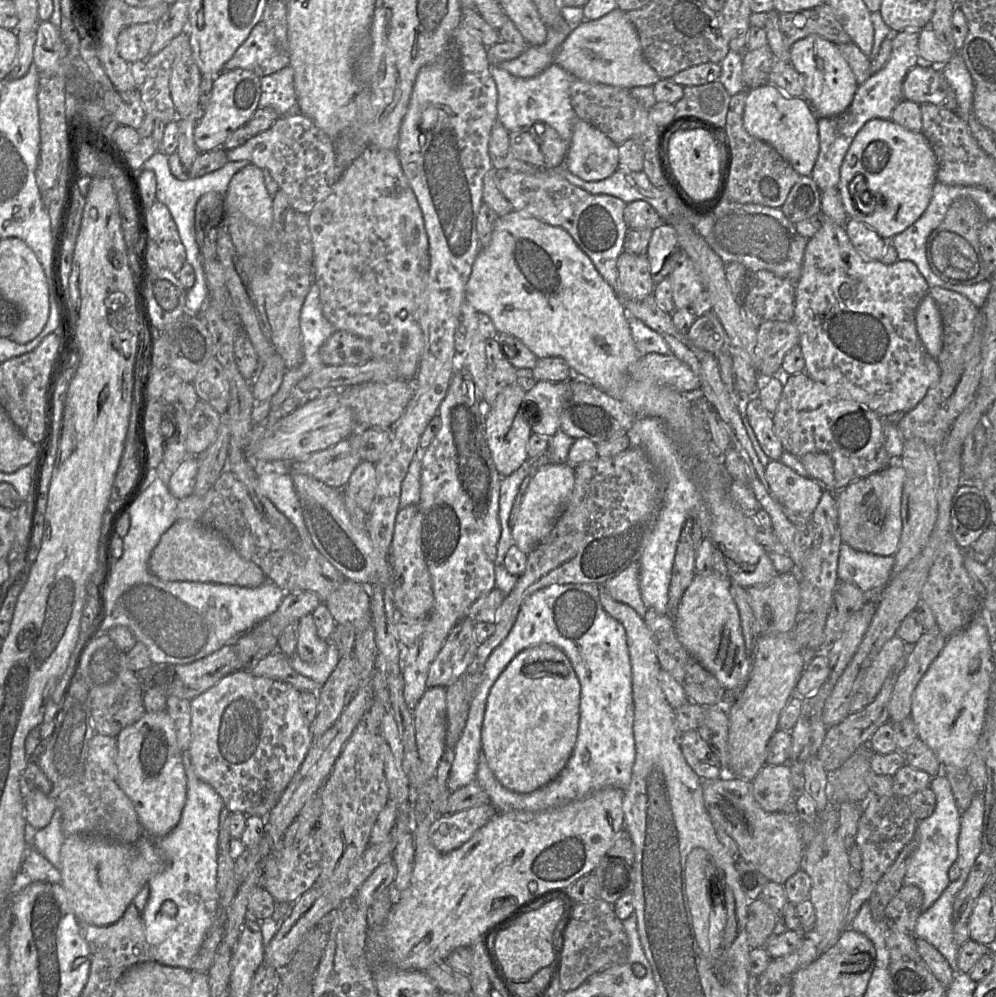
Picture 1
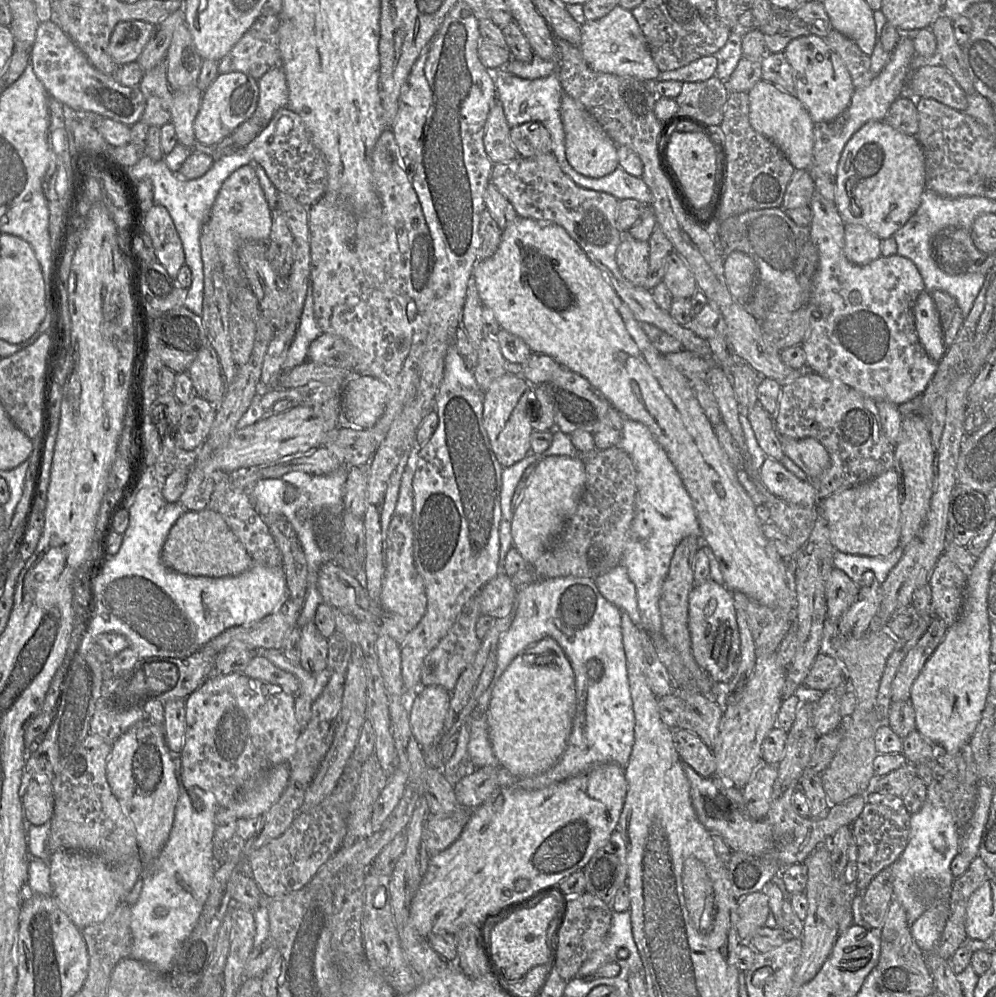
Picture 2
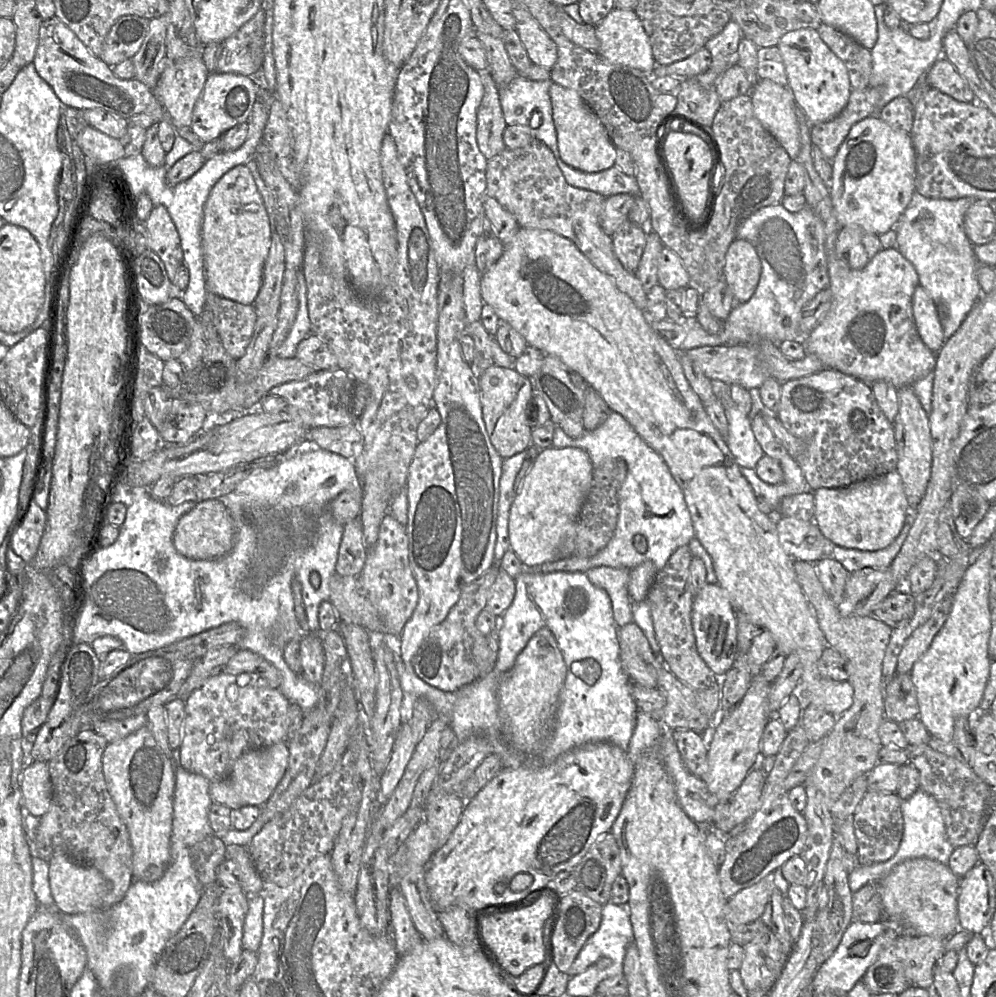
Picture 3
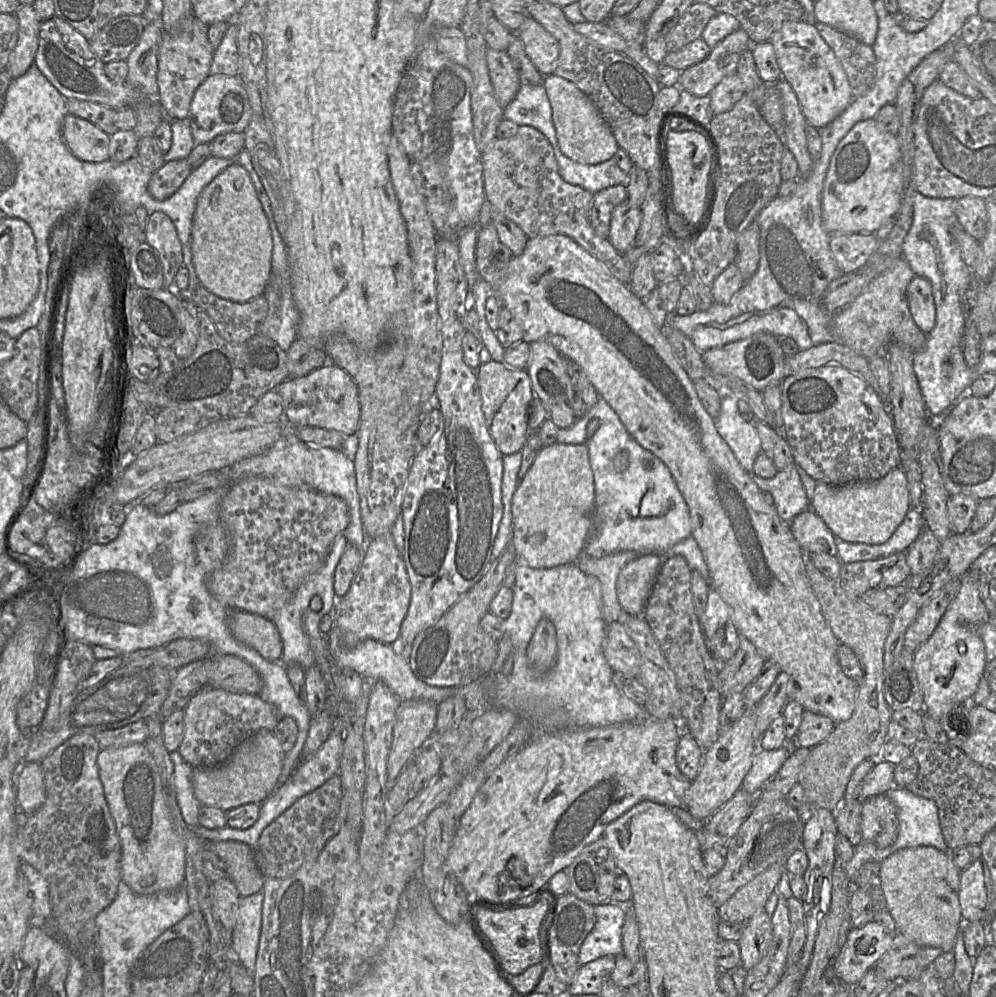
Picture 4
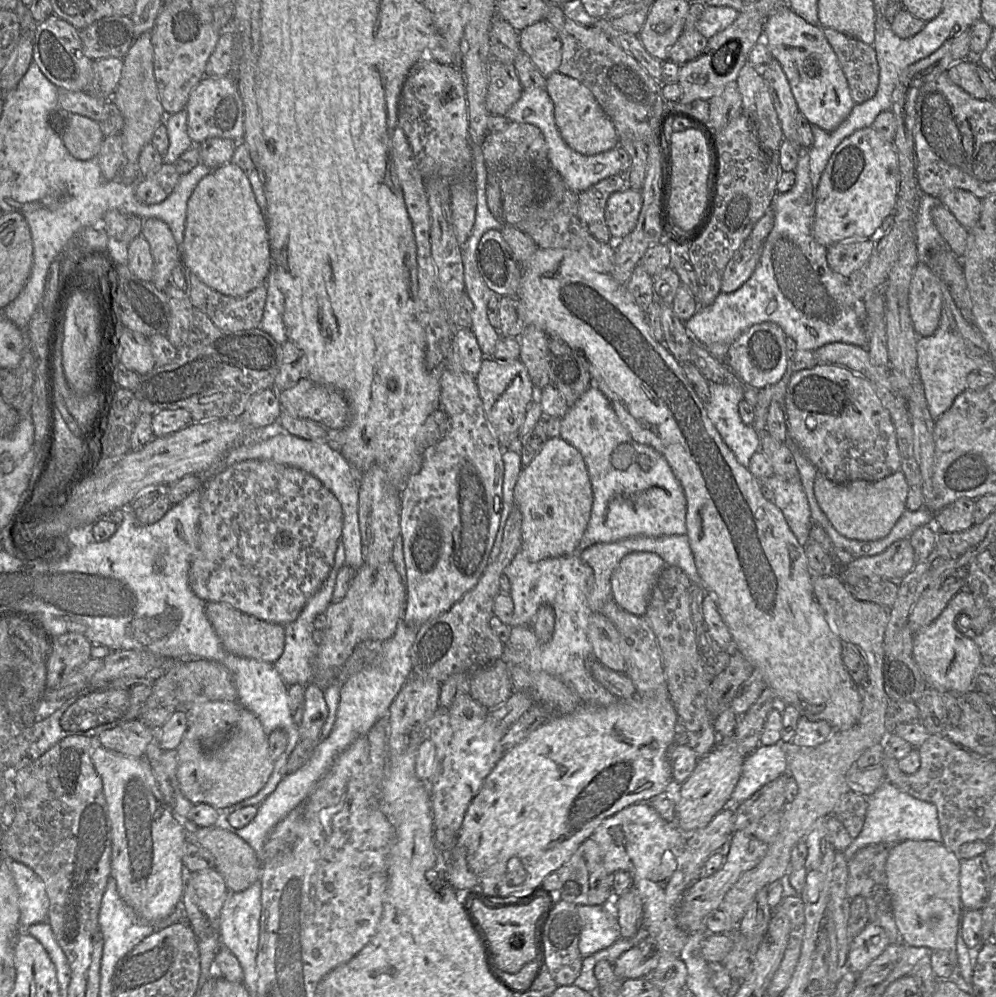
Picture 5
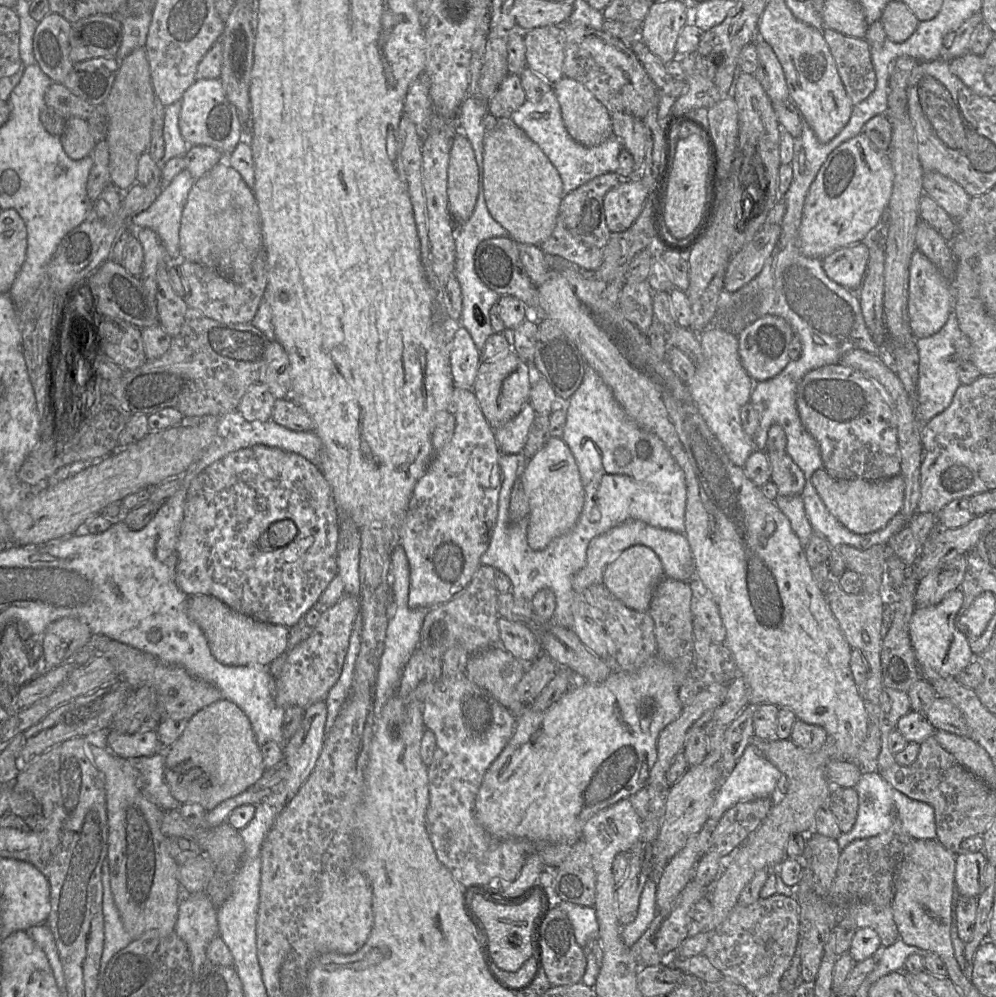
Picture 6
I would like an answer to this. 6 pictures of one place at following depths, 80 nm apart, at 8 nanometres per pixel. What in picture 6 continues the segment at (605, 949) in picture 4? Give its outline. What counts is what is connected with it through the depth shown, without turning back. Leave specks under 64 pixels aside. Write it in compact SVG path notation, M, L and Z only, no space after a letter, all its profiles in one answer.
M554 891L549 892L551 908L559 907L568 916L577 944L586 948L589 943L598 939L599 926L594 907L581 906L562 901Z

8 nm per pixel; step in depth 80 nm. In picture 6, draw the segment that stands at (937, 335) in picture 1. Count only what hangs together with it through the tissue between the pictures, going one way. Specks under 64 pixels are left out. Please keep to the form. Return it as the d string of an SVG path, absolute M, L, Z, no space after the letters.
M916 250L910 264L908 314L916 339L936 334L955 310L955 294L951 282L943 277L937 267L923 252Z

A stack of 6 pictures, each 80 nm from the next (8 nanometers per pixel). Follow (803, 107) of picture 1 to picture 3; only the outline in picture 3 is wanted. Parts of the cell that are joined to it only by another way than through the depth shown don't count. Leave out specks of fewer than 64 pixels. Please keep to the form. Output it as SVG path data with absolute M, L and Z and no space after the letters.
M757 80L749 93L752 99L753 113L761 125L786 150L791 160L796 160L800 151L798 110L791 91L771 80Z

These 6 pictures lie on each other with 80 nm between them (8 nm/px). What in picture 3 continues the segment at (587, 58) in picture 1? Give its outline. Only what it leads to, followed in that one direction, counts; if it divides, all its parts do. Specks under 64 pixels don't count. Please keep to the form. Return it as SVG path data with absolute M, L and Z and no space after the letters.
M613 8L607 16L595 25L599 40L597 54L612 64L638 69L648 75L653 73L656 61L653 58L650 42L645 29L633 10Z

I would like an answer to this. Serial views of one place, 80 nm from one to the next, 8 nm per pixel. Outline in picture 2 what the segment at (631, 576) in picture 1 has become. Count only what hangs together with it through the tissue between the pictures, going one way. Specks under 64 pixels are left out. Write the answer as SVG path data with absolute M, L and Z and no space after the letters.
M619 565L593 581L607 601L626 612L635 625L642 625L636 588L624 566Z

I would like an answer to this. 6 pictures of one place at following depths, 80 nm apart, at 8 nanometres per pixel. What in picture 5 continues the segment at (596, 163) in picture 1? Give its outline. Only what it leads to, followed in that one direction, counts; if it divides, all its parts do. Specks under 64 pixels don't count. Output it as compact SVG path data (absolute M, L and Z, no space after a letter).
M559 72L546 77L545 89L554 104L555 124L566 144L574 151L591 156L619 146L613 122L592 92L578 80Z

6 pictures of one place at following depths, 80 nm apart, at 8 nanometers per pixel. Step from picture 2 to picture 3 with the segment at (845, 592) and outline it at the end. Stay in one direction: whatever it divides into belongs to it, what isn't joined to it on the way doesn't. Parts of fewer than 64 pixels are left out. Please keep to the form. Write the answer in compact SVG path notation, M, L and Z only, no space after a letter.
M832 557L820 559L815 563L815 568L826 593L838 606L844 597L849 572Z

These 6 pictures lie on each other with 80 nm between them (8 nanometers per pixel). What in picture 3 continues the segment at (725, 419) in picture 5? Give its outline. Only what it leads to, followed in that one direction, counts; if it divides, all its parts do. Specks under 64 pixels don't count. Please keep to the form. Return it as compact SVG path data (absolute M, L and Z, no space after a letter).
M734 403L725 410L728 421L726 443L740 468L755 469L764 452L757 442L751 420Z

